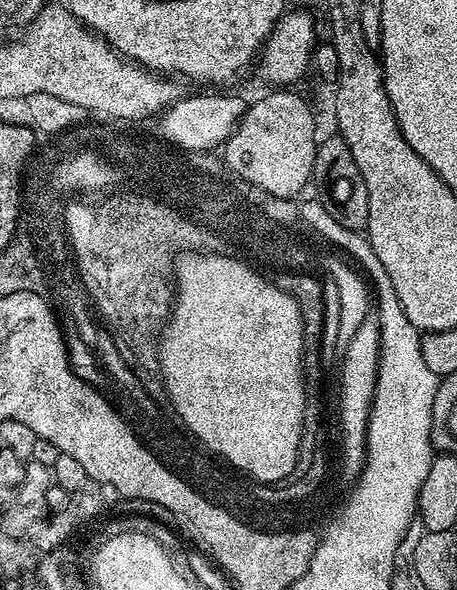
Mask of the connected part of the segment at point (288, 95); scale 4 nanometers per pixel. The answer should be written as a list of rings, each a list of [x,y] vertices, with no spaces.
[[[273,89],[270,95],[248,104],[241,122],[233,134],[225,140],[223,151],[229,156],[231,172],[238,180],[247,182],[253,187],[263,190],[269,197],[282,201],[285,198],[300,196],[300,191],[314,178],[313,166],[315,153],[319,142],[317,135],[317,119],[309,108],[309,103],[301,95],[296,95],[293,89]]]

